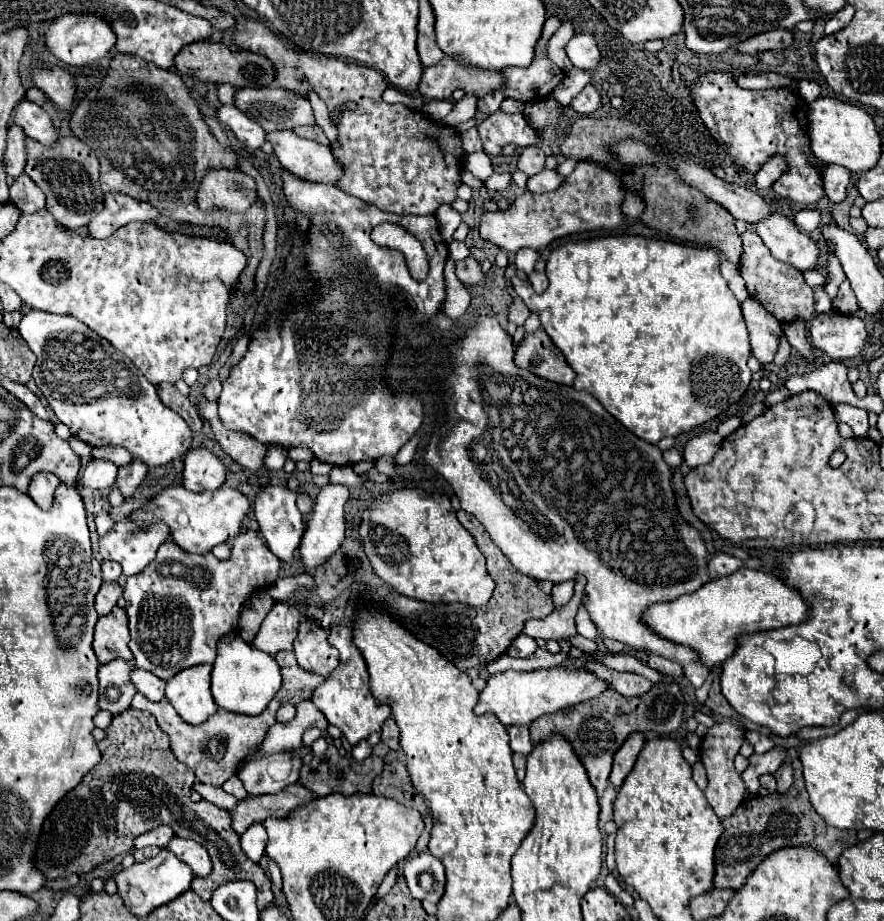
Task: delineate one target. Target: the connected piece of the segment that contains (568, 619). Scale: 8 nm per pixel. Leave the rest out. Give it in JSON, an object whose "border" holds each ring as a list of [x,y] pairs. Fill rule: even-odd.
{"border":[[[577,575],[574,580],[574,595],[571,597],[571,601],[559,609],[553,609],[553,613],[549,617],[529,619],[523,629],[525,635],[535,637],[535,639],[545,639],[545,641],[549,641],[549,639],[569,641],[569,637],[577,635],[577,625],[575,625],[573,617],[577,615],[577,609],[581,605],[586,579],[583,575]]]}

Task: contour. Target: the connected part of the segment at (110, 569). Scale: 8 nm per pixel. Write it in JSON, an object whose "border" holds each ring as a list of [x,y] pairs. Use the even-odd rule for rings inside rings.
{"border":[[[103,561],[101,569],[103,569],[103,581],[117,581],[121,575],[121,565],[117,565],[115,561]]]}

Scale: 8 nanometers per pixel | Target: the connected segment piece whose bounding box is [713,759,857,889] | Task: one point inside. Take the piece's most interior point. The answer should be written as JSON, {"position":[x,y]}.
{"position":[760,825]}

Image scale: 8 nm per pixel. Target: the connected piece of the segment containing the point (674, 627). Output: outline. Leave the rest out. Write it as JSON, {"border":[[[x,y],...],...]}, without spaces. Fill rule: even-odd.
{"border":[[[741,567],[727,577],[713,579],[695,593],[683,595],[673,603],[657,603],[643,613],[643,621],[657,635],[681,645],[689,645],[699,653],[707,667],[727,661],[743,633],[751,635],[787,625],[799,625],[805,623],[807,617],[809,605],[797,593],[797,589],[785,585],[777,575],[747,567]]]}

